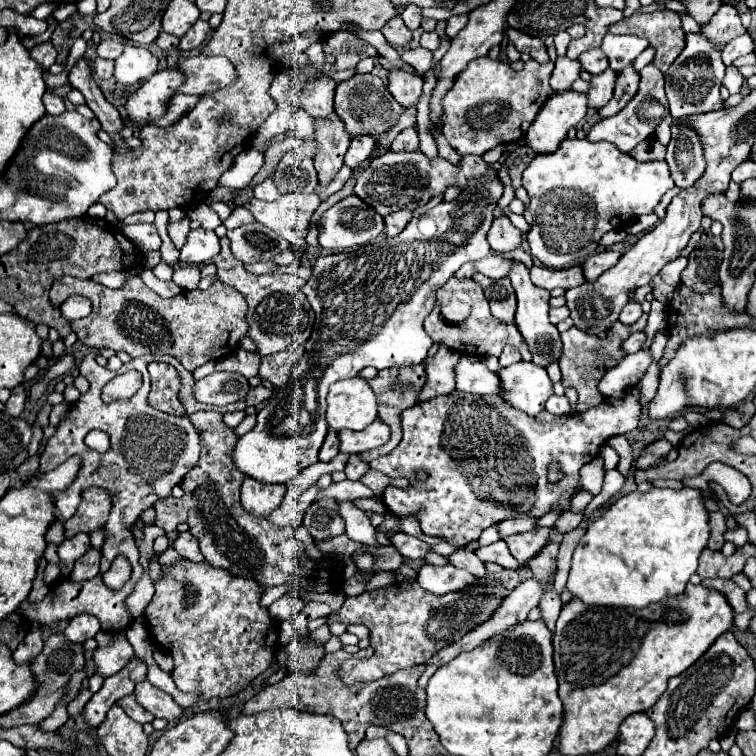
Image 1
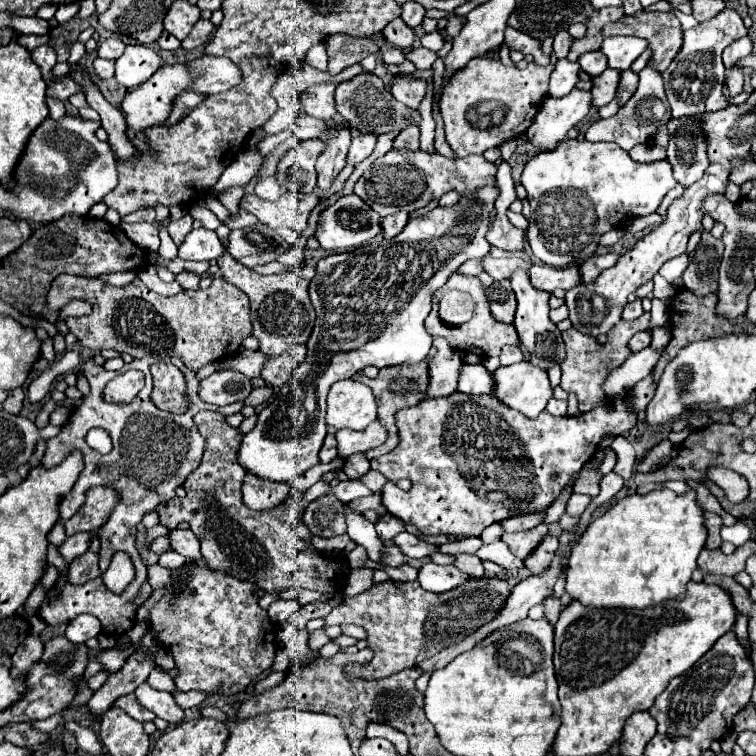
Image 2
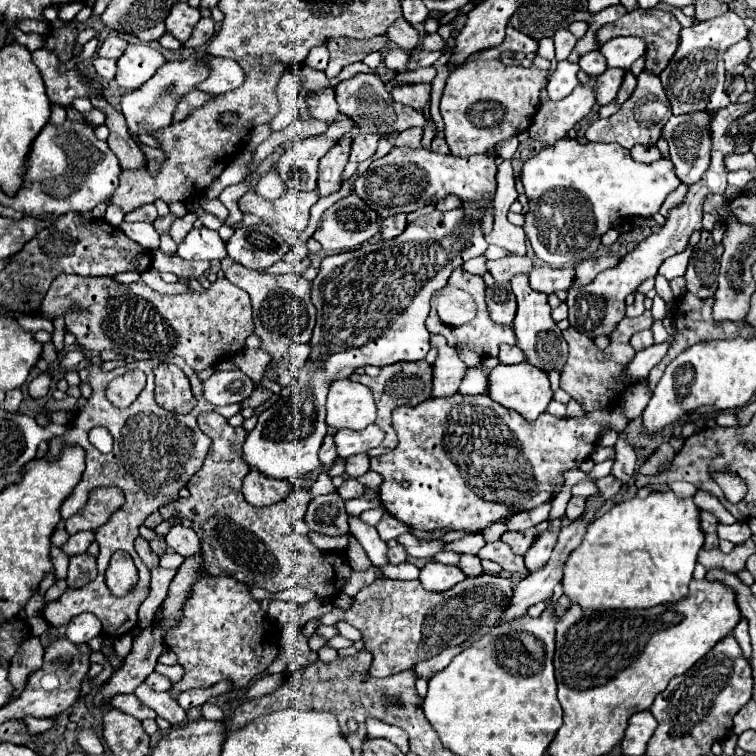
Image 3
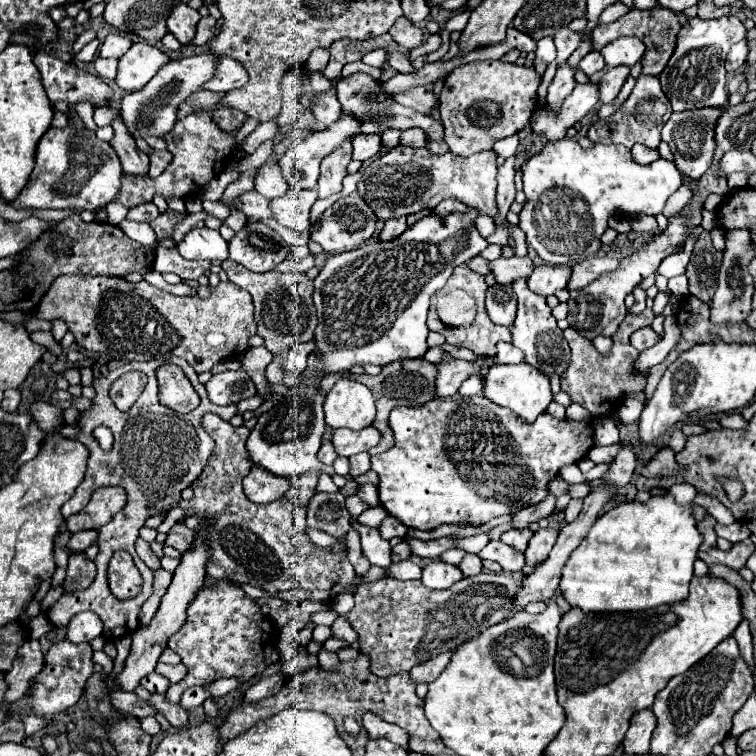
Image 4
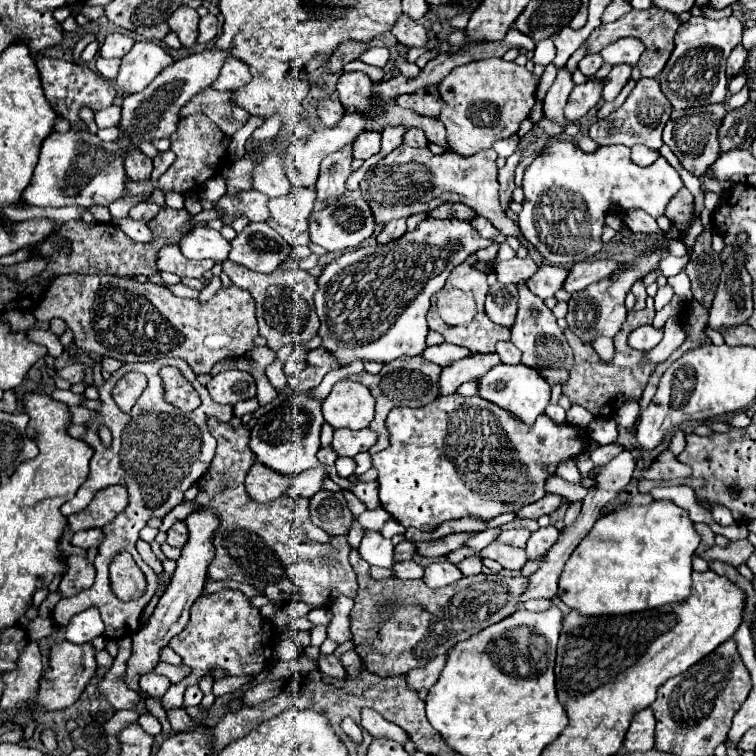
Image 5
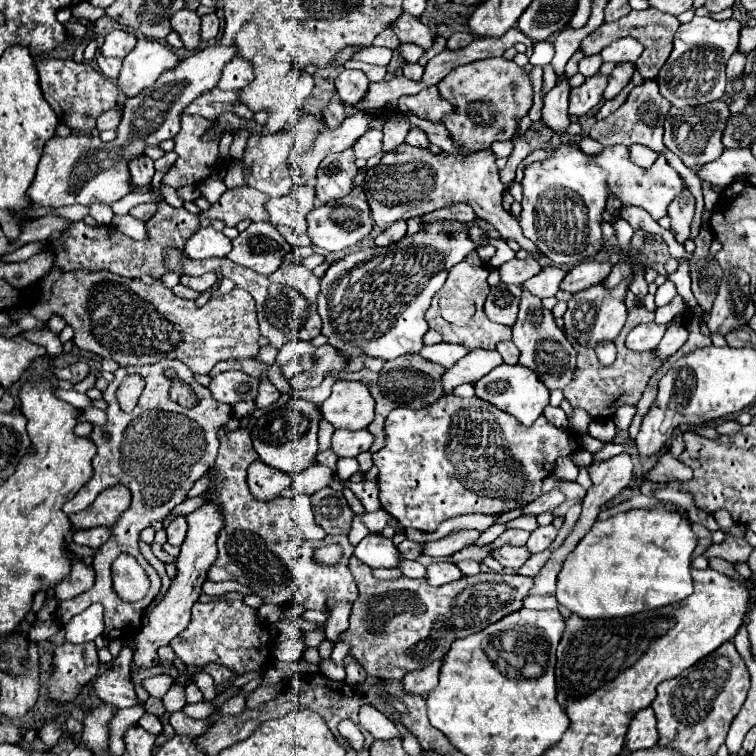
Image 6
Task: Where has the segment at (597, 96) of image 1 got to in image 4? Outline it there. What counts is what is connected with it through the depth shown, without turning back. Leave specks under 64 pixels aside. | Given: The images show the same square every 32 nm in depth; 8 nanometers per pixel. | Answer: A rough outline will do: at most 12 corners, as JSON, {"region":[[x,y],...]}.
{"region":[[614,66],[598,82],[600,100],[612,102],[624,86],[630,68]]}

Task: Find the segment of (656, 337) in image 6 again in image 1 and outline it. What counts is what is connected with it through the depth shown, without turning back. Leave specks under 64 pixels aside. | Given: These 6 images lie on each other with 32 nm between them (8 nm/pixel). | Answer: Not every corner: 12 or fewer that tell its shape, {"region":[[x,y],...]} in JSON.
{"region":[[636,332],[624,342],[628,354],[638,352],[646,342],[644,332]]}

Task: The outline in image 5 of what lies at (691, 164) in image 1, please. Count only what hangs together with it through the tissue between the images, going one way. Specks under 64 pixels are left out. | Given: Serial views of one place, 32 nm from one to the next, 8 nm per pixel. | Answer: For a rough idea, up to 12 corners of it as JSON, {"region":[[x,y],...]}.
{"region":[[724,102],[672,110],[664,144],[700,176],[718,156]]}

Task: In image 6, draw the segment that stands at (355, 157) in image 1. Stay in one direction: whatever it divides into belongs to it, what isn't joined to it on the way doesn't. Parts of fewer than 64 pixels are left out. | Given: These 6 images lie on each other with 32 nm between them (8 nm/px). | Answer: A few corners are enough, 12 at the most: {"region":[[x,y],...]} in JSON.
{"region":[[368,130],[354,154],[364,160],[382,152],[382,130]]}

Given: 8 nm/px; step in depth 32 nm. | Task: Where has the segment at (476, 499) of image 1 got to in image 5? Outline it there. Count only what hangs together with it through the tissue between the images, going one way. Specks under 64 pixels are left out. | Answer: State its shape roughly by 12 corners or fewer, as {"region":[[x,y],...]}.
{"region":[[480,396],[394,408],[382,508],[432,532],[544,496],[586,432]]}

